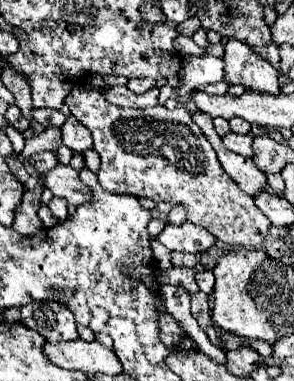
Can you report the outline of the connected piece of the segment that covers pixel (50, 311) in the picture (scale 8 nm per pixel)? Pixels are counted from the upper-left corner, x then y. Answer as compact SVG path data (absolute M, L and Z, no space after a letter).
M31 302L21 308L21 322L39 330L49 342L77 340L77 324L67 306L61 302Z

